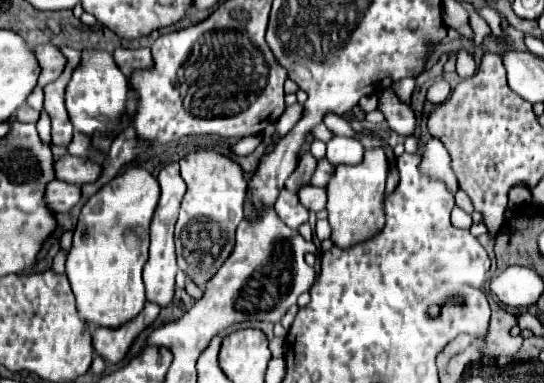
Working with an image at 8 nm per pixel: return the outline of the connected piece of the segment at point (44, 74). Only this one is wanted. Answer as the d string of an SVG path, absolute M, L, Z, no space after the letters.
M40 44L32 48L38 64L40 64L40 78L38 78L38 86L44 88L46 84L50 84L52 80L56 80L56 76L60 76L60 72L64 70L64 56L58 52L56 46L52 44Z

